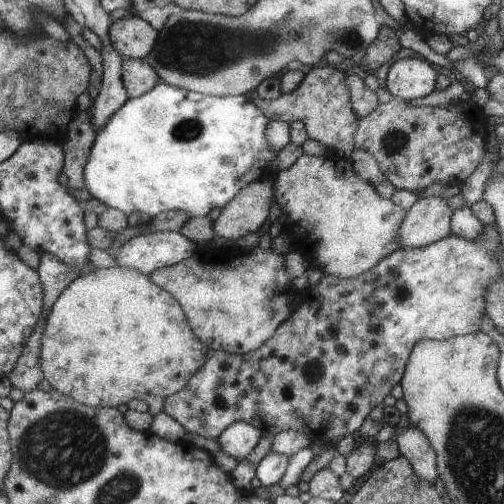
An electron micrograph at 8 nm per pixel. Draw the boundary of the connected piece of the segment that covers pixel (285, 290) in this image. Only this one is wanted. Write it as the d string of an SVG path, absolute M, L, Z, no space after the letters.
M198 245L189 258L154 270L148 278L180 303L199 342L227 354L259 348L290 316L293 302L301 297L293 288L281 255L258 246L243 250Z

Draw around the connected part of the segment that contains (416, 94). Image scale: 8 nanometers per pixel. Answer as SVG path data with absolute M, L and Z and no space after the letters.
M415 56L404 57L390 65L384 87L394 100L415 100L433 90L435 76L435 70L425 60Z

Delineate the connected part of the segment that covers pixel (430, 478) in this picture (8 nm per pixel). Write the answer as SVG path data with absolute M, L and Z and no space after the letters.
M393 425L393 439L397 443L398 452L411 463L416 477L433 485L438 478L436 456L422 430L417 427L399 428Z

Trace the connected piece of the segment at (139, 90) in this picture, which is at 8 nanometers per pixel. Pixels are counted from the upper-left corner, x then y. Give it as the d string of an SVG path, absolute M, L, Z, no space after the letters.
M123 59L120 73L121 84L128 98L141 96L159 81L155 70L143 64L141 59Z

